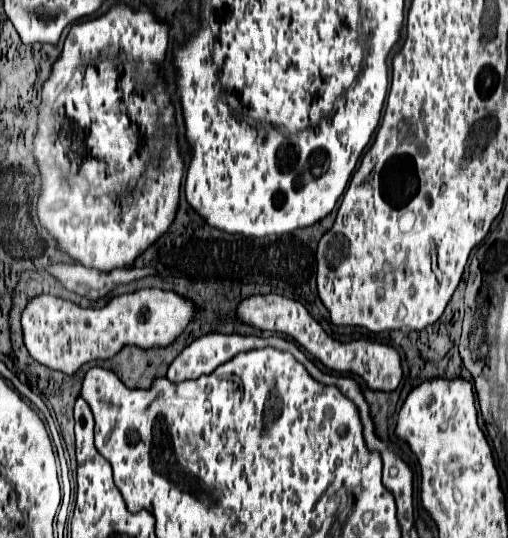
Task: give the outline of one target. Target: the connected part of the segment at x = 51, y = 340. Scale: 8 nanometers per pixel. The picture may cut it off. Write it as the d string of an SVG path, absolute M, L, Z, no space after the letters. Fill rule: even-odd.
M156 288L116 296L102 308L80 308L70 300L42 294L32 298L22 312L24 344L30 356L40 364L64 374L74 374L90 360L112 358L126 344L140 348L172 344L194 318L194 312L196 308L190 300L184 300L176 292Z

